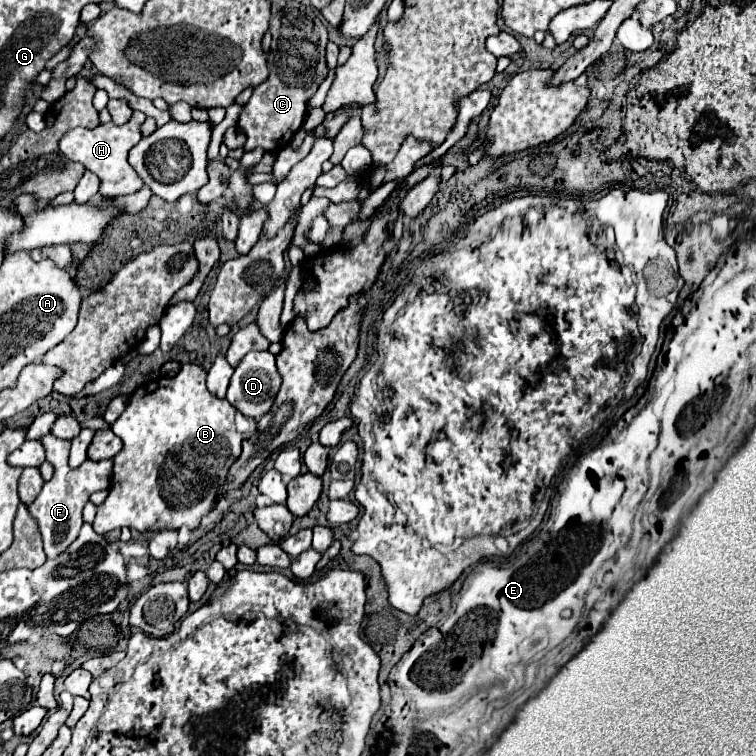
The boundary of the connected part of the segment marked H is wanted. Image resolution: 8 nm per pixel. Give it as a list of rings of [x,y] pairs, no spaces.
[[[132,111],[132,117],[124,123],[124,125],[116,125],[116,123],[104,123],[98,125],[94,129],[82,129],[76,127],[72,131],[68,131],[62,141],[60,141],[60,151],[72,159],[82,163],[86,169],[90,169],[92,173],[98,175],[100,179],[100,195],[106,197],[120,197],[120,195],[130,195],[136,193],[138,189],[142,189],[142,179],[138,177],[138,173],[134,171],[134,167],[128,163],[128,153],[130,149],[142,139],[142,131],[140,125],[144,123],[146,115],[142,111]]]

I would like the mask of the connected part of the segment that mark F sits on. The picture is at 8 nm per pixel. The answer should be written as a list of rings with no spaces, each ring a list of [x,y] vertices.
[[[54,435],[42,437],[42,443],[46,443],[46,461],[50,461],[56,471],[50,481],[44,483],[42,493],[34,499],[30,505],[30,513],[38,519],[42,539],[44,539],[44,553],[48,559],[56,559],[60,553],[64,553],[70,543],[78,537],[82,527],[82,507],[90,499],[94,491],[106,489],[111,486],[113,461],[84,461],[80,467],[72,469],[68,465],[70,455],[70,441],[62,441]]]

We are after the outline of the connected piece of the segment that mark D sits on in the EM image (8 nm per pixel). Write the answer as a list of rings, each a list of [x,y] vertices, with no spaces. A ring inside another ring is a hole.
[[[250,351],[236,367],[232,379],[230,379],[230,387],[226,393],[226,399],[246,417],[250,419],[260,419],[264,413],[270,411],[274,397],[280,389],[280,375],[276,371],[276,363],[274,363],[274,355],[270,351]]]

